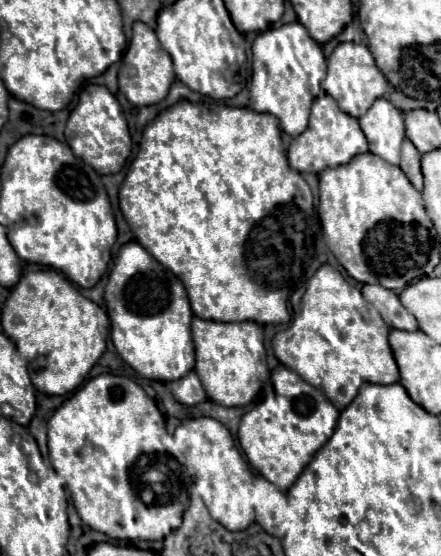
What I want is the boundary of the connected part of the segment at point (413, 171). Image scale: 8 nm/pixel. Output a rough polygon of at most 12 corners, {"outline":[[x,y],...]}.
{"outline":[[406,138],[400,168],[416,190],[422,190],[422,154]]}

